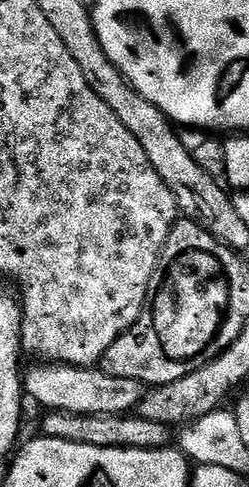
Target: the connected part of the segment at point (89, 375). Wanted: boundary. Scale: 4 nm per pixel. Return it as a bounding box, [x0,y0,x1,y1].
[23,364,145,414]

